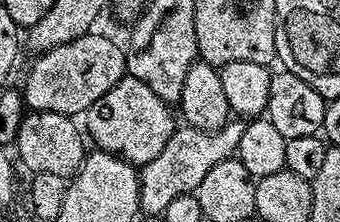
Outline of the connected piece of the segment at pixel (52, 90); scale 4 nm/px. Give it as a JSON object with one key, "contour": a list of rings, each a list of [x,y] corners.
{"contour":[[[99,31],[87,33],[85,37],[62,43],[48,53],[41,53],[35,58],[28,78],[22,84],[22,96],[29,110],[41,113],[83,114],[110,87],[114,87],[126,75],[126,53],[108,37]]]}

